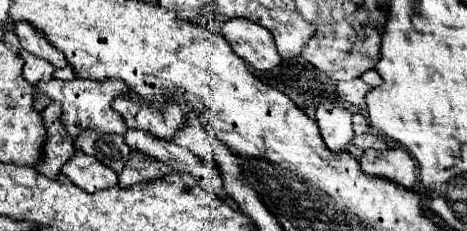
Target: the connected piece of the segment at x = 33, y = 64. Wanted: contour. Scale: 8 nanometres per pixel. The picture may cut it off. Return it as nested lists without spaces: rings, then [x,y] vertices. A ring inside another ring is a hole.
[[[18,51],[18,55],[24,59],[24,79],[30,85],[36,85],[38,81],[46,81],[52,79],[54,67],[50,63],[46,63],[44,59],[34,59],[34,55],[30,55],[28,51]]]

